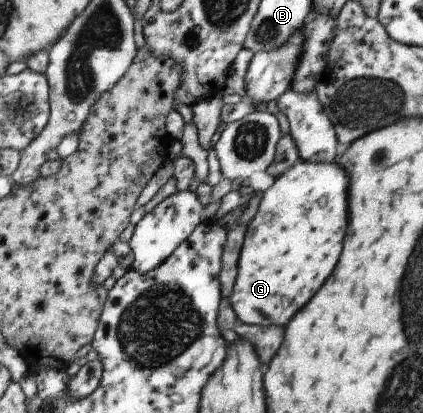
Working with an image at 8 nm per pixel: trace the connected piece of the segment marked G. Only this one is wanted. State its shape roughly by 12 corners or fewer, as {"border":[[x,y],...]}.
{"border":[[299,162],[264,192],[230,298],[287,326],[337,268],[349,176]]}

